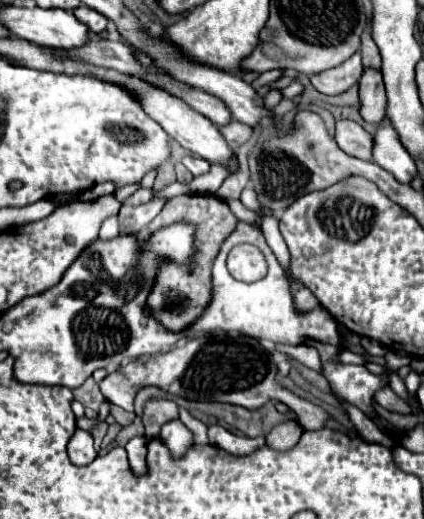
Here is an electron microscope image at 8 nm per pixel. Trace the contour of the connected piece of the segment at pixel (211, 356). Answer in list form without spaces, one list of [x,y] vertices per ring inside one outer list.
[[[200,335],[188,341],[184,347],[174,347],[168,353],[160,353],[150,357],[150,361],[130,361],[104,377],[100,381],[102,395],[122,407],[124,411],[134,411],[134,397],[142,387],[158,387],[166,393],[180,395],[190,401],[216,401],[216,403],[230,403],[244,409],[258,409],[266,401],[278,399],[286,403],[290,409],[296,411],[298,423],[302,429],[320,429],[324,427],[328,413],[288,389],[282,389],[276,381],[276,367],[270,361],[268,351],[260,343],[252,343],[246,337],[232,337],[232,335]]]

